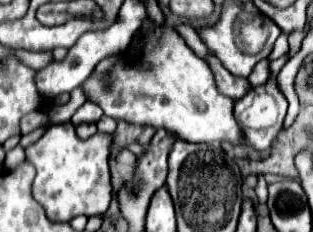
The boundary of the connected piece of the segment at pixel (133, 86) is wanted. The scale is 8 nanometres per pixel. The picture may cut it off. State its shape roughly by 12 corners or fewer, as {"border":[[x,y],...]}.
{"border":[[145,20],[143,66],[83,88],[105,116],[243,144],[209,64]]}

